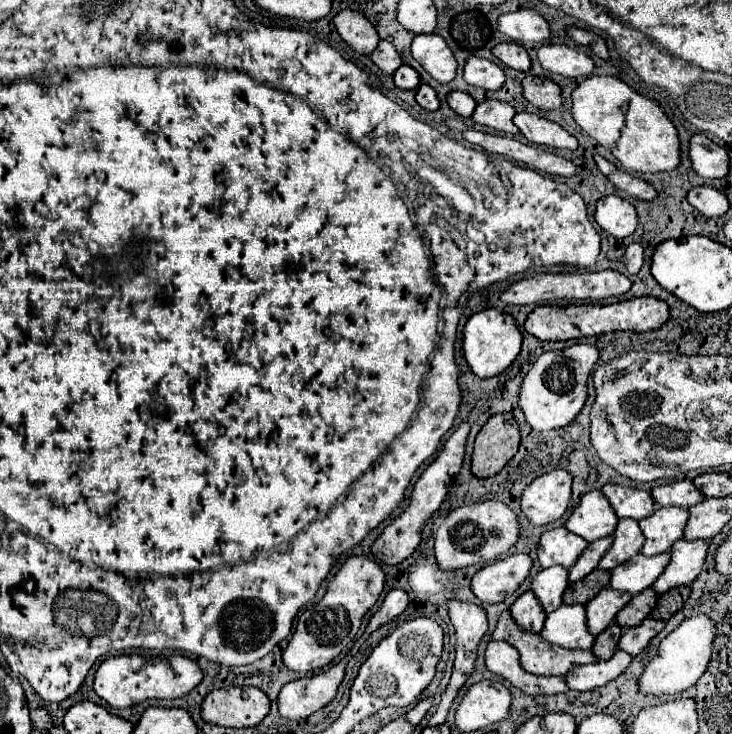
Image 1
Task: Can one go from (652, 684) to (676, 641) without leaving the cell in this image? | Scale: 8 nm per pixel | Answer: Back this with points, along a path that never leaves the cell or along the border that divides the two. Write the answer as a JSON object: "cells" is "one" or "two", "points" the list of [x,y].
{"cells":"one","points":[[670,663]]}

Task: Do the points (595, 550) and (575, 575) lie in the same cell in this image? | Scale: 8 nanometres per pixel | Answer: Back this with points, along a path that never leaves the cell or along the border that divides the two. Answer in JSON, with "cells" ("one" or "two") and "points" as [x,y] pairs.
{"cells":"one","points":[[588,562]]}

